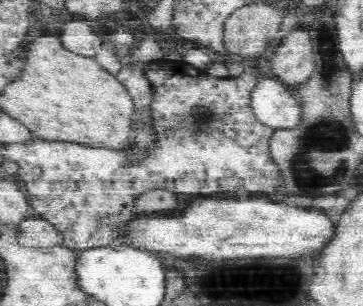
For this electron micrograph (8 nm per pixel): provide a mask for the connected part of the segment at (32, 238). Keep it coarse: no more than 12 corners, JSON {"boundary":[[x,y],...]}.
{"boundary":[[29,215],[20,222],[20,243],[63,245],[48,219]]}

